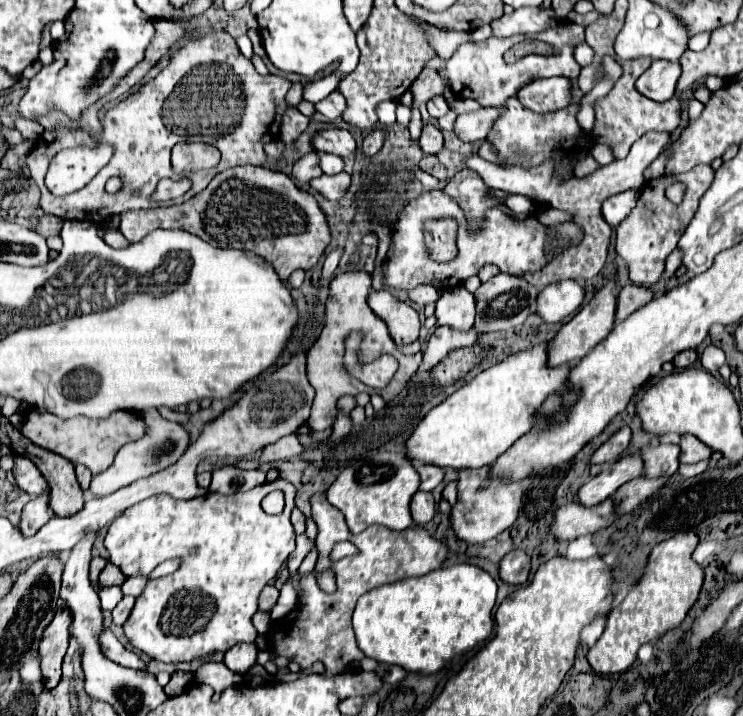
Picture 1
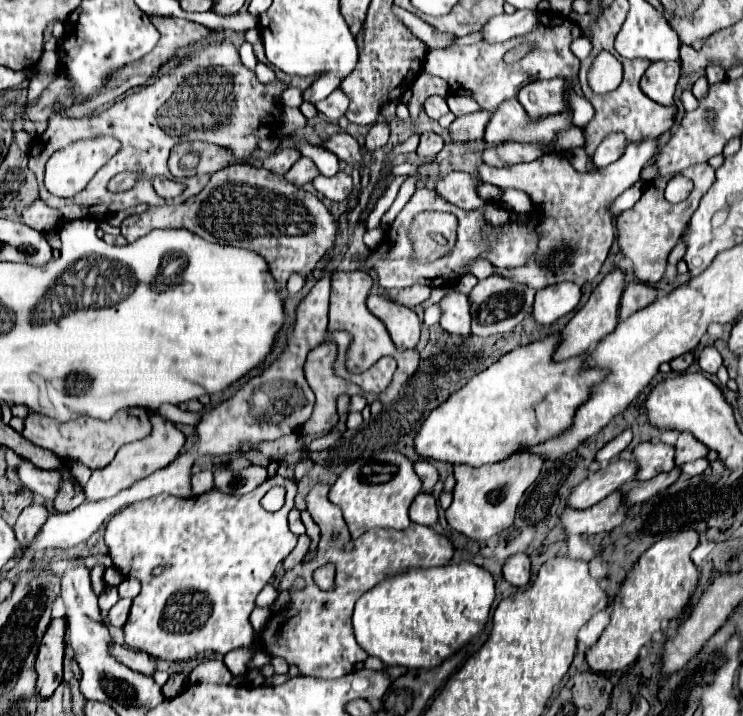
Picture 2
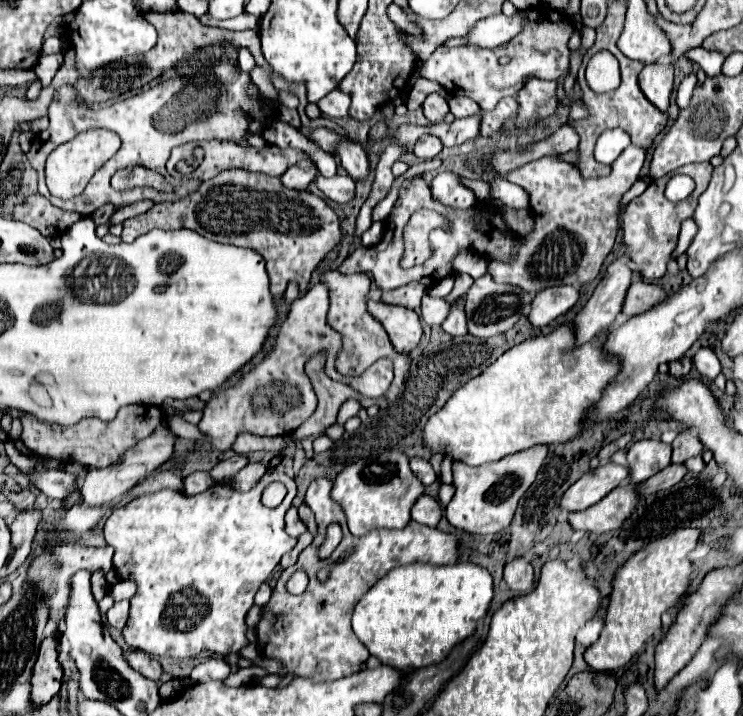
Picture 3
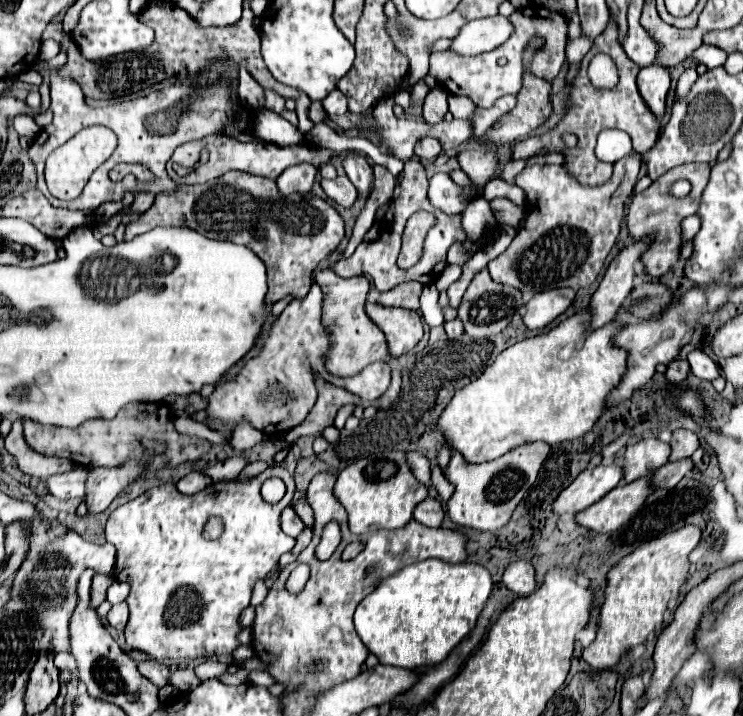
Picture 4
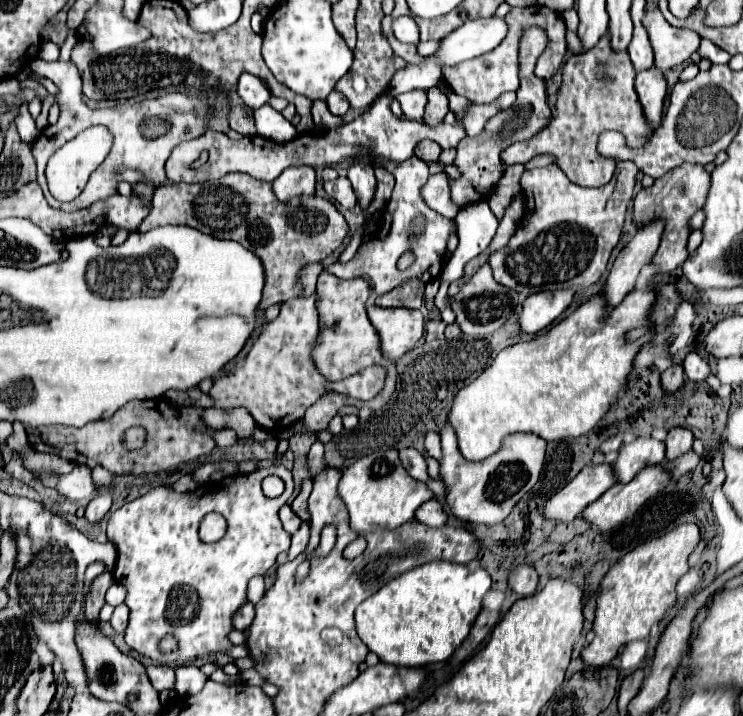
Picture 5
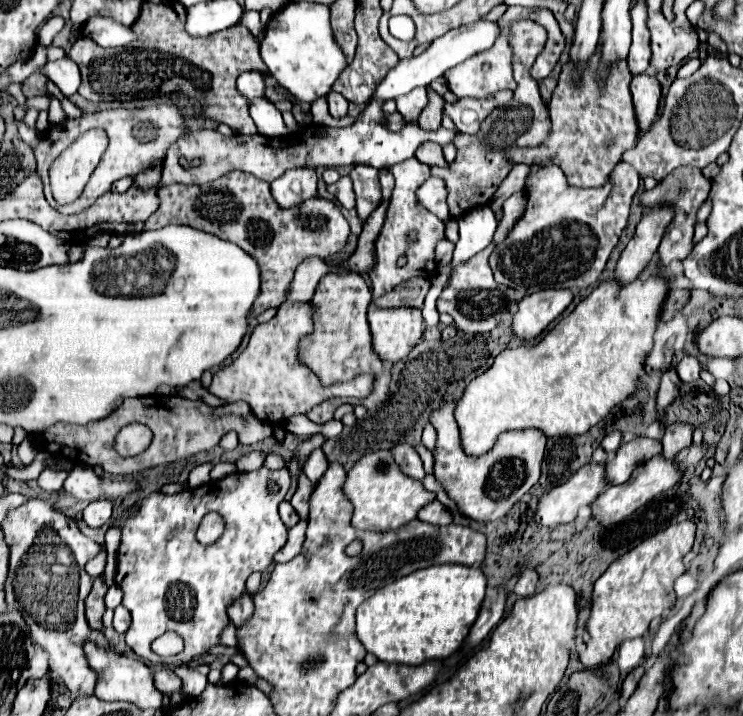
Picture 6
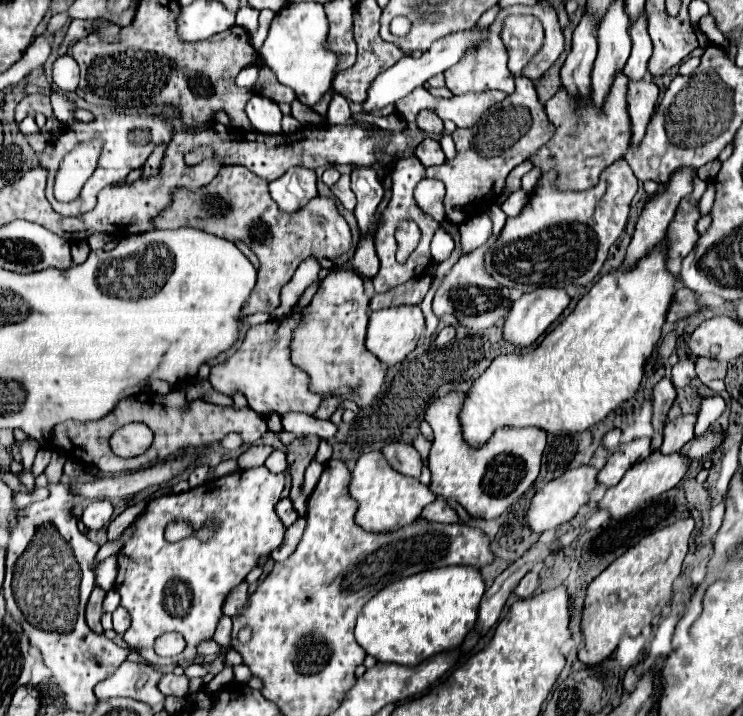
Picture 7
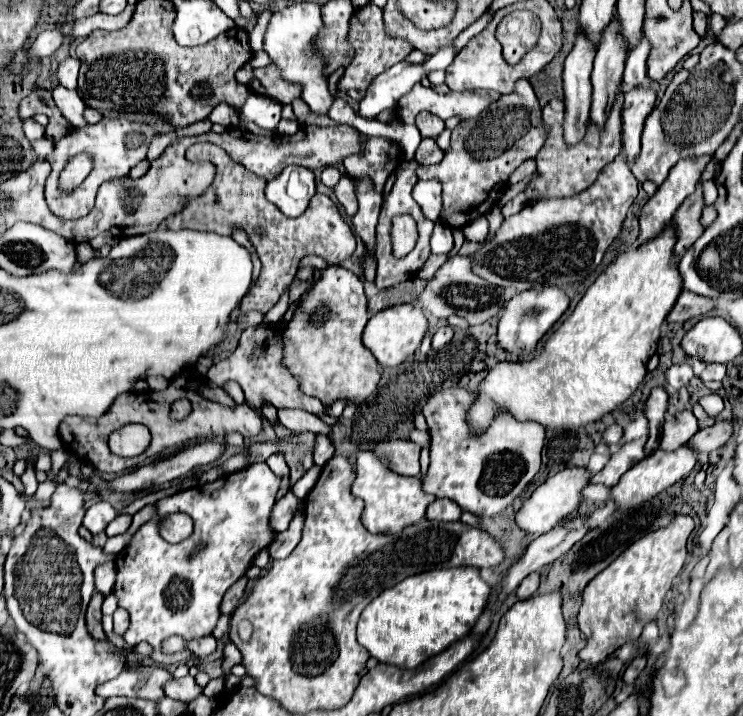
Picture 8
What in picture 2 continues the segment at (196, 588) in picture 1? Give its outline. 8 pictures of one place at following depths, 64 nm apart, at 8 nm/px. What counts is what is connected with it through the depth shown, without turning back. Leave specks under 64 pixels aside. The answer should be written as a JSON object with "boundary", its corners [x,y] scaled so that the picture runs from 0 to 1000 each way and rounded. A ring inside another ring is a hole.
{"boundary":[[[371,662],[345,684],[326,693],[301,690],[296,684],[283,684],[258,696],[213,690],[207,696],[180,701],[153,718],[145,726],[140,746],[153,793],[159,793],[159,799],[170,807],[186,807],[191,816],[191,827],[180,835],[167,874],[170,899],[215,922],[253,922],[272,911],[304,913],[310,908],[336,902],[342,880],[334,860],[345,849],[342,838],[369,804],[371,791],[401,757],[401,751],[388,740],[388,715],[396,709],[396,693],[398,673]],[[366,679],[385,682],[385,701],[374,715],[358,715],[350,707],[350,696]],[[210,791],[221,791],[213,804],[205,802]]]}

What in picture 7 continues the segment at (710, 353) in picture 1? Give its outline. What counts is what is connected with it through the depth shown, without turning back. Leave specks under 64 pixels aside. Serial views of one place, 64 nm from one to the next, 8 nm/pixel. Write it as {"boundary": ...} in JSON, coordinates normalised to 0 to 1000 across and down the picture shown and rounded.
{"boundary":[[[918,503],[910,511],[904,511],[904,517],[902,517],[902,531],[904,531],[907,542],[921,542],[931,528],[937,528],[931,503]]]}

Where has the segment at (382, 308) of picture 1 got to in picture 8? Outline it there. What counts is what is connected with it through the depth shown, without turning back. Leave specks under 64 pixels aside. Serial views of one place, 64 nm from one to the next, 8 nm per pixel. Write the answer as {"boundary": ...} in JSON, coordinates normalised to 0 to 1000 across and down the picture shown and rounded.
{"boundary":[[[538,425],[498,441],[490,458],[490,483],[506,497],[511,511],[530,514],[530,511],[538,511],[549,497],[560,492],[573,464],[576,464],[576,444],[571,441],[568,430],[557,425]]]}

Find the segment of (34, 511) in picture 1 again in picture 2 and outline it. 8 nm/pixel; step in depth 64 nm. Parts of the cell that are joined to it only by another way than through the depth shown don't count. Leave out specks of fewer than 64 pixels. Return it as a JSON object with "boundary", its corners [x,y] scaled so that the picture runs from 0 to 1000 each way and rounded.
{"boundary":[[[43,704],[38,709],[30,712],[30,718],[24,721],[22,732],[19,732],[19,743],[22,743],[22,754],[30,760],[38,760],[46,754],[46,749],[54,743],[57,732],[65,723],[65,712],[54,704]]]}

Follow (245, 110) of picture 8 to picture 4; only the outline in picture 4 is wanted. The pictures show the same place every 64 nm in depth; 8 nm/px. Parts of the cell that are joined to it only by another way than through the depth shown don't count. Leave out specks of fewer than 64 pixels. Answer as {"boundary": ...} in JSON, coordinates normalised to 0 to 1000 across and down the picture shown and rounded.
{"boundary":[[[350,151],[342,162],[342,187],[350,196],[369,198],[374,204],[393,204],[406,201],[409,190],[401,184],[398,176],[393,176],[388,168],[382,168],[377,159]]]}

